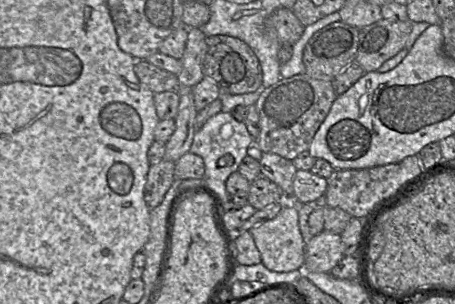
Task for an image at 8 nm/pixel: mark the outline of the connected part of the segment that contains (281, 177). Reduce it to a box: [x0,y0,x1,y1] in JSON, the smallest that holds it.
[259,152,297,201]

